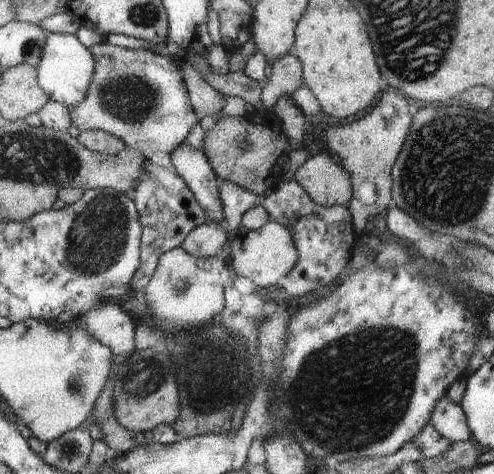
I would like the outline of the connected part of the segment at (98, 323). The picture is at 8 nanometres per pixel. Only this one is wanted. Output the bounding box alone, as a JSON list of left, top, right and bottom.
[47,299,138,356]

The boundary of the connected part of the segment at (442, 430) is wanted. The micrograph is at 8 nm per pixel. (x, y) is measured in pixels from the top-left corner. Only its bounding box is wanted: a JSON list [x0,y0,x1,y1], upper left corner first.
[427,396,471,443]

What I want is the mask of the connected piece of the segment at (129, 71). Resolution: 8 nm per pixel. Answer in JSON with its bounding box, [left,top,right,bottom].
[70,41,197,155]

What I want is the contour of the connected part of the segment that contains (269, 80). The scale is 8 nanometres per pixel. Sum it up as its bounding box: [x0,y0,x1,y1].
[260,53,303,112]

